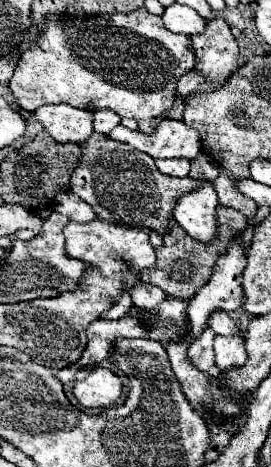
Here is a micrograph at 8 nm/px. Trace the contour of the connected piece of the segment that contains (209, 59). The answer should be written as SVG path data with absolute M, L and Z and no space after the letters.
M209 18L205 32L191 38L195 50L195 68L215 88L223 86L237 70L239 46L223 18Z

